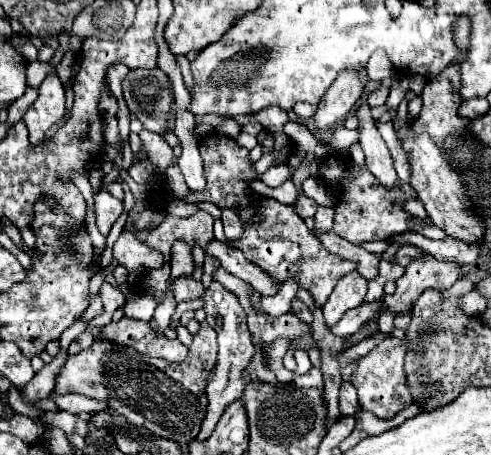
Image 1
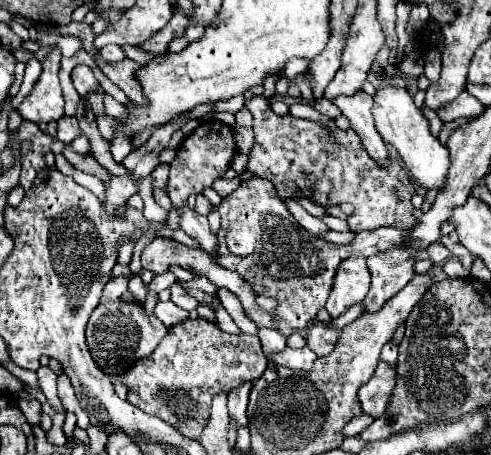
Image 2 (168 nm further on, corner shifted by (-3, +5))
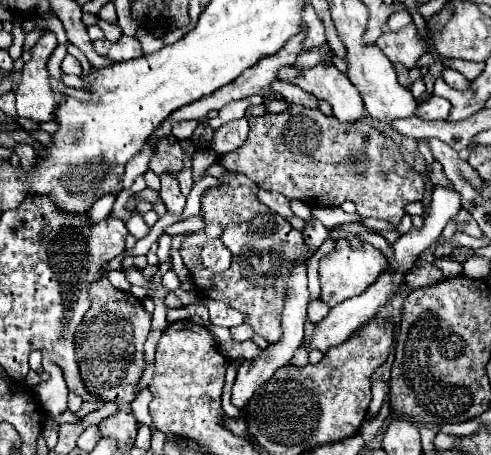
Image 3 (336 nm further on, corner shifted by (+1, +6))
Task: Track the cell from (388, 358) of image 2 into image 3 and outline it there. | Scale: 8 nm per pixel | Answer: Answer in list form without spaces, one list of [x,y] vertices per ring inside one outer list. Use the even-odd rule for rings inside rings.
[[[374,380],[372,382],[372,402],[370,402],[370,418],[374,418],[382,406],[382,402],[386,400],[388,396],[388,382],[386,380]]]

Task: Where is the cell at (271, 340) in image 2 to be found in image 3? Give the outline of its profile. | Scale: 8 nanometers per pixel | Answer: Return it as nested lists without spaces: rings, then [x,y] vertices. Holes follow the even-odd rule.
[[[240,324],[240,326],[232,328],[230,334],[232,334],[232,338],[234,338],[236,342],[244,342],[244,340],[250,340],[250,338],[254,336],[254,328],[248,326],[248,324]]]

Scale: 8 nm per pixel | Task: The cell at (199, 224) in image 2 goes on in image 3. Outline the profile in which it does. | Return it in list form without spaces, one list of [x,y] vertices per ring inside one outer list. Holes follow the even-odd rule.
[[[162,176],[162,188],[160,188],[160,198],[164,200],[166,208],[174,216],[182,216],[182,208],[186,204],[186,198],[182,196],[178,188],[178,180],[174,176]]]

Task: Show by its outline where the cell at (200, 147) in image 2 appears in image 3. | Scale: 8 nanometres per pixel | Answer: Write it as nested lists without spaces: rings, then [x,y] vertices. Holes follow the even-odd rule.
[[[164,138],[164,140],[158,142],[156,156],[154,156],[152,162],[150,162],[150,170],[152,170],[154,174],[158,174],[158,176],[170,174],[170,172],[172,172],[174,176],[178,176],[180,170],[184,168],[184,158],[186,158],[186,156],[188,156],[188,152],[180,146],[180,142],[176,142],[176,144],[170,146],[170,142]]]

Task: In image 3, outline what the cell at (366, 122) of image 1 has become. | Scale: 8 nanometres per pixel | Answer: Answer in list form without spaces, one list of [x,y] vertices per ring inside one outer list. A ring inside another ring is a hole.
[[[318,64],[314,68],[300,70],[298,74],[294,66],[280,68],[280,80],[298,84],[302,90],[314,94],[318,100],[328,102],[340,122],[358,122],[366,116],[360,92],[354,88],[346,74],[338,72],[334,64]]]

